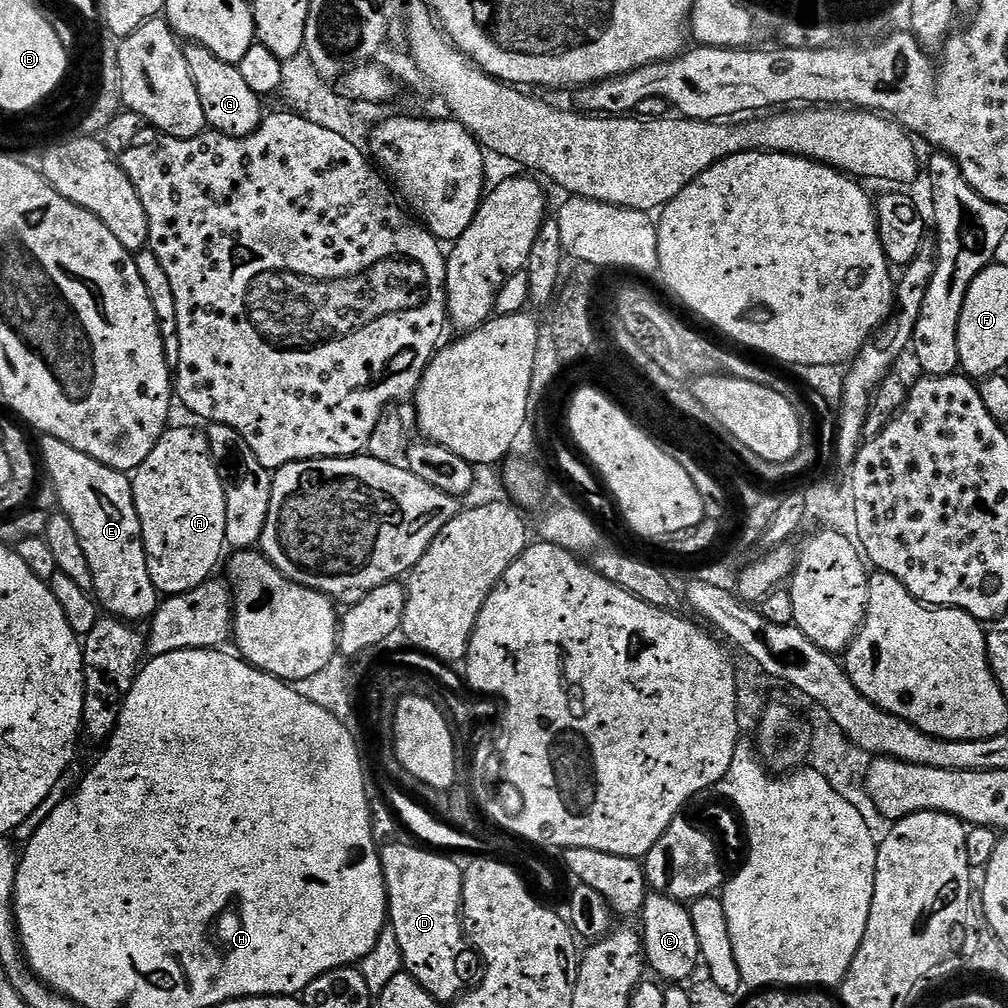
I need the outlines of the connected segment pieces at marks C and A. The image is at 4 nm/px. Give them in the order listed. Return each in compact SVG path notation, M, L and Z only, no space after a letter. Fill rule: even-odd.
M649 891L644 897L644 907L638 913L639 927L642 929L644 958L664 982L688 982L701 963L698 950L698 937L694 935L694 922L690 922L687 907L681 901L670 898L661 892ZM644 927L644 928L643 928ZM664 979L664 980L663 980Z
M172 426L150 450L146 462L131 473L150 582L165 597L202 586L213 579L212 571L219 564L221 567L226 549L226 494L216 465L208 437L201 429Z

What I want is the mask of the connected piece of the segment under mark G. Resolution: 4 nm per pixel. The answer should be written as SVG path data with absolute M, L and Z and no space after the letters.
M195 42L185 43L183 50L186 66L190 66L190 78L194 78L194 86L198 86L198 98L202 102L202 114L206 114L208 128L234 138L246 138L258 131L266 115L265 101L250 90L237 65L222 61L206 46Z

